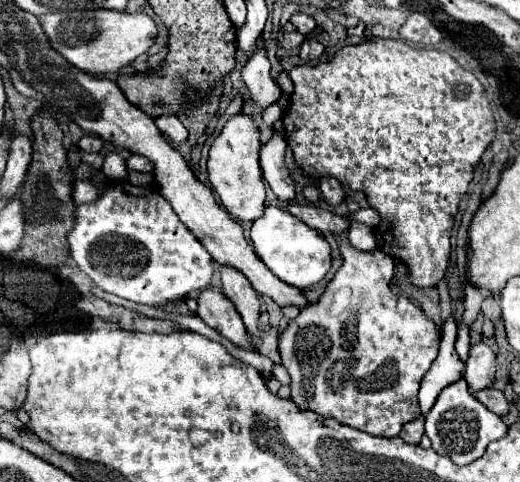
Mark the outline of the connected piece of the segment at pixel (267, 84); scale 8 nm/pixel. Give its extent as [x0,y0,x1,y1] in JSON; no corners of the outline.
[241,43,281,109]

